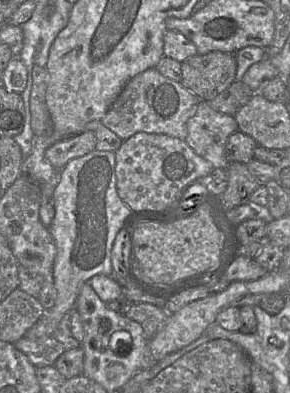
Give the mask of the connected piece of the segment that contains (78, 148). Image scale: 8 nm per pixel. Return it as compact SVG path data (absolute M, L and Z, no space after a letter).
M83 131L51 145L46 149L45 157L56 170L60 171L70 160L96 150L96 143L94 132Z

